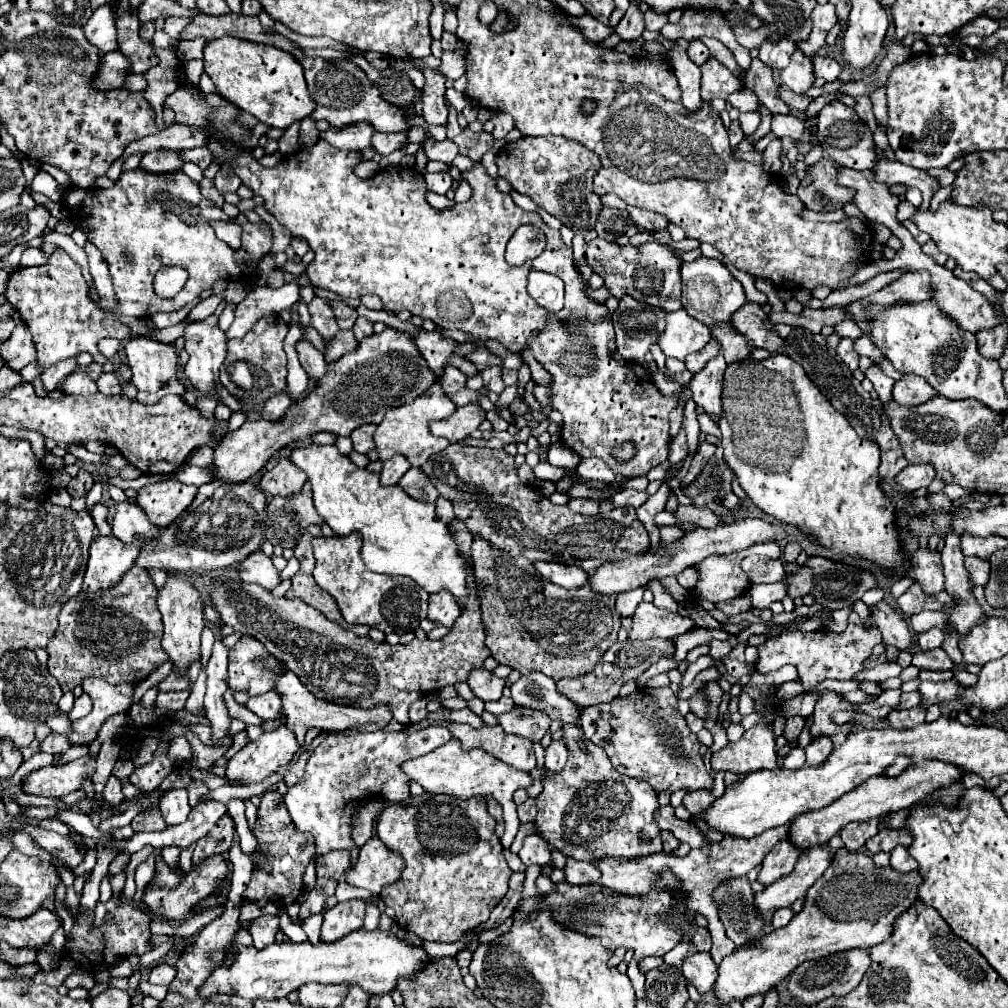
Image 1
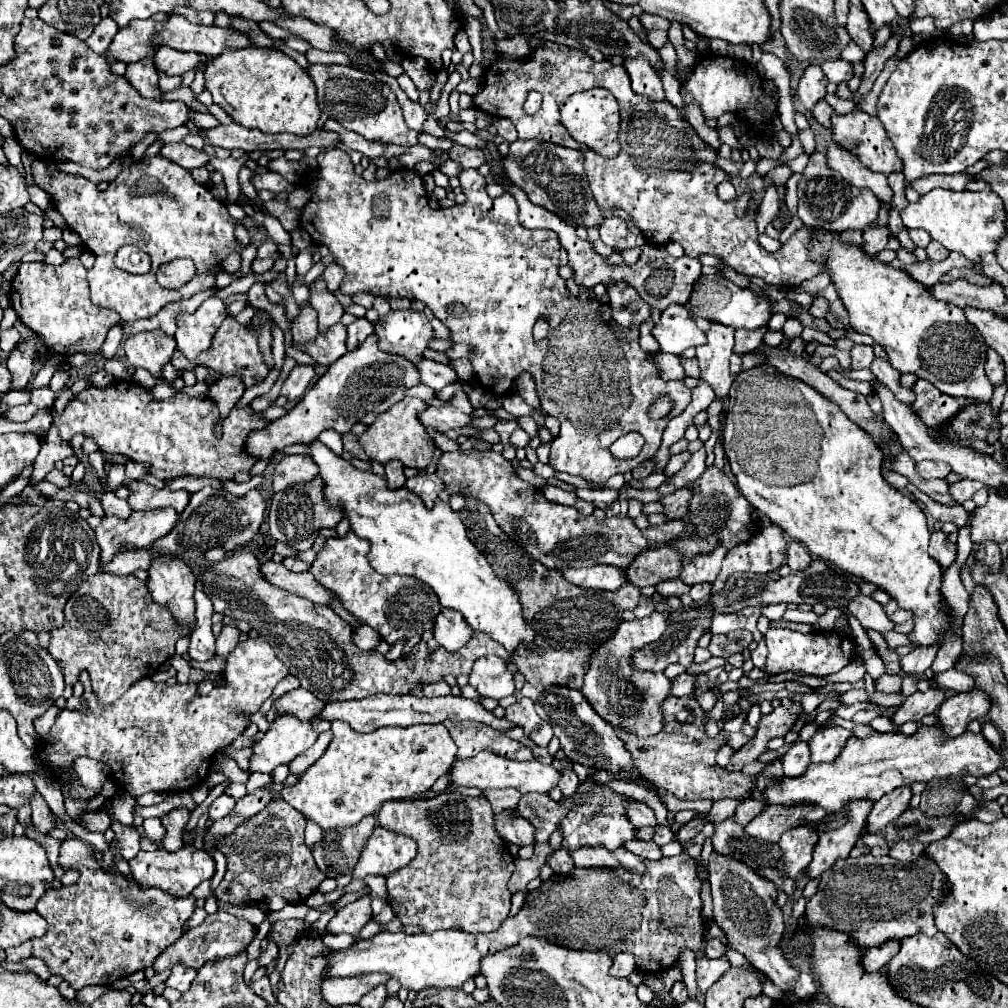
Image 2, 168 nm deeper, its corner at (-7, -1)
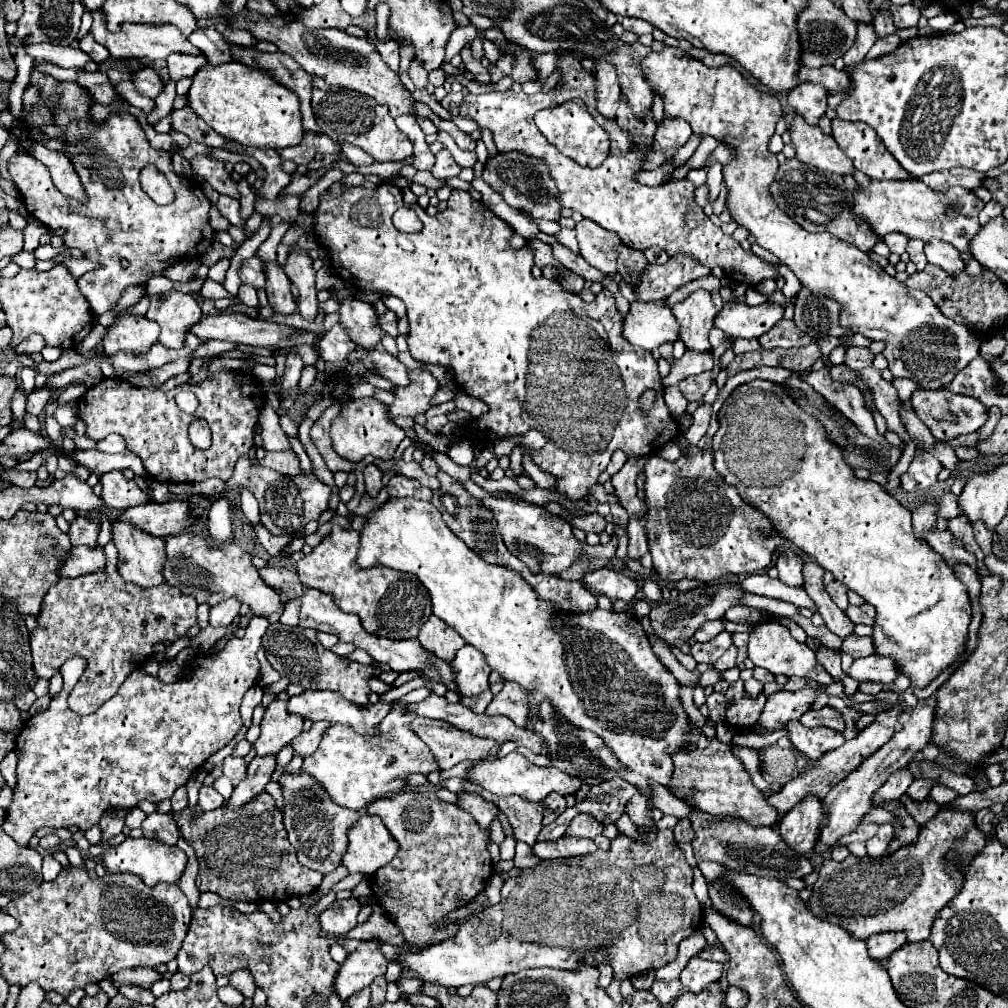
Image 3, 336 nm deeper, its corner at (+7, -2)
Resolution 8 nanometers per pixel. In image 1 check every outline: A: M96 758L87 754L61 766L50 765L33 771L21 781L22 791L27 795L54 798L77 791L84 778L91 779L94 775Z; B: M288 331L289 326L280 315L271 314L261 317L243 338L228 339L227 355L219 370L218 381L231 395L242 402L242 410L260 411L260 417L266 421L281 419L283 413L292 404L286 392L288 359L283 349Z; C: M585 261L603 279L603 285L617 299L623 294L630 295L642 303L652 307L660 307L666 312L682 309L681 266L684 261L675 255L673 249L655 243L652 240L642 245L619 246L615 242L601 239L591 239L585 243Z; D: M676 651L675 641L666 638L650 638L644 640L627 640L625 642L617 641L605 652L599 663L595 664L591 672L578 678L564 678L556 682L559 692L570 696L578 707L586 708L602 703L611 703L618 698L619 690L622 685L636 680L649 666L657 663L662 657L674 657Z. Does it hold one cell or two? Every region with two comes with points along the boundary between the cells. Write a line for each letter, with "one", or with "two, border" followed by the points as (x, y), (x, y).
A: one
B: two, border (285, 391), (281, 390), (273, 394), (264, 403), (260, 411)
C: one
D: one

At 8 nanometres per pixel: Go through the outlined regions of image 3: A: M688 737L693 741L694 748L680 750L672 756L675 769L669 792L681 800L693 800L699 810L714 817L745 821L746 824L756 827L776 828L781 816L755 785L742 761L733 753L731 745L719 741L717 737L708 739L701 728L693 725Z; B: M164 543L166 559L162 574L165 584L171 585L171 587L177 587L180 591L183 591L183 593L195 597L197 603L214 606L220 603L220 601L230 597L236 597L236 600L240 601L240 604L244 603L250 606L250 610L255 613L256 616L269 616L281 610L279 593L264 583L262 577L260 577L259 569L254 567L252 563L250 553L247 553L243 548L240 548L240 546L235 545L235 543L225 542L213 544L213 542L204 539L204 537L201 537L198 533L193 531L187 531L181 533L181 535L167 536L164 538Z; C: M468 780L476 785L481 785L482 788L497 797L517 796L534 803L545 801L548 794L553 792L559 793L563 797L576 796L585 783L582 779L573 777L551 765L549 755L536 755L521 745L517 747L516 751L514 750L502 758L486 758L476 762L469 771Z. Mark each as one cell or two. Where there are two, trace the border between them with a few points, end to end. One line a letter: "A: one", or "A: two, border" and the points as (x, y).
A: one
B: one
C: two, border (516, 751), (535, 764), (544, 766), (550, 763)

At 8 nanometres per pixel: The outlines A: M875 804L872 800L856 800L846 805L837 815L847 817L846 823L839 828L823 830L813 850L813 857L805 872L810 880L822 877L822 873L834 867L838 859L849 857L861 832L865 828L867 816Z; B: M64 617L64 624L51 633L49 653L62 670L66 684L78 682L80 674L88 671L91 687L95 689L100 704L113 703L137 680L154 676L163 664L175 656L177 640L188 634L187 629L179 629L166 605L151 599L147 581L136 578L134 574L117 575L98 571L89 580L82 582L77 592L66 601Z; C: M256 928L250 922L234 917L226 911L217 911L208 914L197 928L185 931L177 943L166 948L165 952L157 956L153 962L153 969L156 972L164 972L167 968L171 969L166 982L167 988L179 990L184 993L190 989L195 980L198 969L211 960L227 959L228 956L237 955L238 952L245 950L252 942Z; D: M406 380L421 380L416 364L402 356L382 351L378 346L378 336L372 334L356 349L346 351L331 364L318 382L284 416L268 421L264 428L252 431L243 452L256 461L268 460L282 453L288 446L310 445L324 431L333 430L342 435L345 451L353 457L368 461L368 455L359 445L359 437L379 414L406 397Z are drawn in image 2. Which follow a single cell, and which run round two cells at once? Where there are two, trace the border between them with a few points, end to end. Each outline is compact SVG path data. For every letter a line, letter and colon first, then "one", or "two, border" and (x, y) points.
A: one
B: one
C: two, border (170, 968), (179, 962), (197, 970)
D: two, border (366, 425), (357, 422), (348, 433), (342, 435)

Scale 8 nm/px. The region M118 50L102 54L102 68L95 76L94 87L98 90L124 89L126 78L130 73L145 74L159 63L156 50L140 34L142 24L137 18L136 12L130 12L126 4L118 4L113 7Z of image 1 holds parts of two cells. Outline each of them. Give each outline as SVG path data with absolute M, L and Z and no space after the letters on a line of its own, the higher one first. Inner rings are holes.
M126 4L113 7L118 50L131 60L130 73L145 74L159 63L156 50L140 34L142 24L136 12L130 12Z
M120 50L102 54L102 68L95 76L94 87L101 91L124 89L131 67L131 60Z

